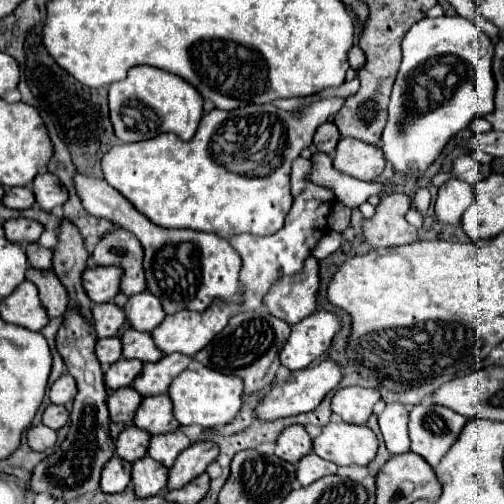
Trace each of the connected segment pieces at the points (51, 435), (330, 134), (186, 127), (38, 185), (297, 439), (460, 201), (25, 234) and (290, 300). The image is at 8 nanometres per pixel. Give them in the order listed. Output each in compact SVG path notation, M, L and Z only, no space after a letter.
M37 425L27 431L27 443L33 451L45 451L53 447L55 441L57 441L57 433L53 429L47 429L45 425Z
M323 123L319 125L315 137L313 137L313 145L317 147L317 151L331 155L335 151L335 145L339 141L339 131L333 123Z
M137 65L129 69L123 81L109 85L109 111L115 137L121 143L153 139L157 133L175 133L183 141L189 141L203 117L203 97L191 87L191 83L169 71Z
M45 173L45 175L37 175L33 179L33 195L35 195L35 203L43 209L43 211L51 211L57 205L63 205L67 201L67 191L59 185L59 179L53 173Z
M291 425L277 437L275 455L283 461L297 463L301 457L311 453L311 449L313 449L313 443L311 443L311 437L307 435L305 427L303 425Z
M451 179L439 187L435 213L439 221L457 225L463 217L463 211L473 203L473 187L461 179Z
M9 219L3 223L5 229L5 237L11 243L37 243L41 233L43 233L43 225L31 219Z
M309 257L303 261L301 275L295 273L277 279L271 285L271 289L263 297L263 305L277 319L295 325L315 311L317 289L319 289L319 267L317 259Z

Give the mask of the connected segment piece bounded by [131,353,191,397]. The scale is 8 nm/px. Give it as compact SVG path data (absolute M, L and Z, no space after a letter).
M165 355L163 359L159 359L157 363L145 363L143 371L135 377L135 383L131 383L131 387L135 387L135 391L139 391L143 397L151 397L151 395L159 395L159 393L167 393L169 383L189 367L191 359L187 359L185 355Z

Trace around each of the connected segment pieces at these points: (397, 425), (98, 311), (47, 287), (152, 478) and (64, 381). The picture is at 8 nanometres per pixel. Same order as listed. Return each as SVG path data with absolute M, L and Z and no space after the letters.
M389 403L379 415L379 429L385 441L385 447L391 455L401 455L409 451L407 435L407 411L401 403Z
M103 303L103 305L93 305L91 307L91 315L93 315L93 325L97 331L97 337L115 337L119 327L125 323L125 313L121 307L117 307L115 303Z
M29 267L25 271L25 279L35 283L37 291L39 291L39 299L43 303L43 307L47 307L47 317L61 317L67 311L69 305L69 295L65 291L65 287L61 285L61 281L51 273L51 271L39 271Z
M149 455L135 461L131 469L131 483L133 483L135 495L139 499L159 495L167 485L167 473L169 471Z
M61 375L49 389L49 399L53 405L65 405L73 401L75 395L77 395L77 385L71 375Z

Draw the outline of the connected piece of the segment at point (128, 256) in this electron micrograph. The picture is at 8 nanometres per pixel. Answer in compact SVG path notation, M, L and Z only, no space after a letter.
M111 227L111 231L97 243L93 251L95 265L115 265L123 269L121 293L133 297L145 291L145 275L143 275L143 247L129 231L119 227Z

